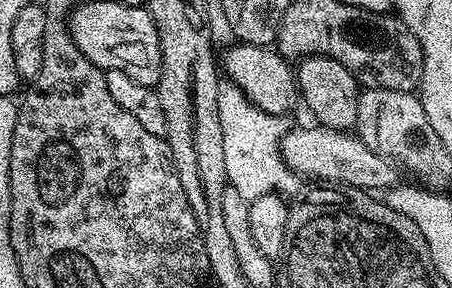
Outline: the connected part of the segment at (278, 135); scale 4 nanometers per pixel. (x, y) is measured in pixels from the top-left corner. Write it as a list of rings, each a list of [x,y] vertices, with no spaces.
[[[224,82],[218,94],[218,122],[222,122],[222,155],[226,157],[230,187],[249,202],[280,190],[290,177],[280,159],[280,140],[286,131],[285,117],[268,115],[257,108],[243,90],[231,82]]]

